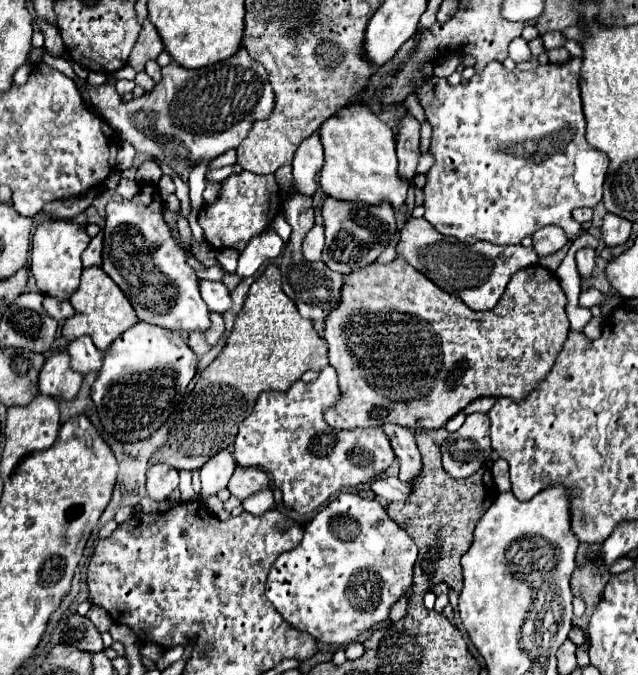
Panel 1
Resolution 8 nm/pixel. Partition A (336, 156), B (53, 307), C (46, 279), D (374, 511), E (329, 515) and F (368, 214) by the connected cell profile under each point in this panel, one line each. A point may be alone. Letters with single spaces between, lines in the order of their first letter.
A
B
C
D E
F

